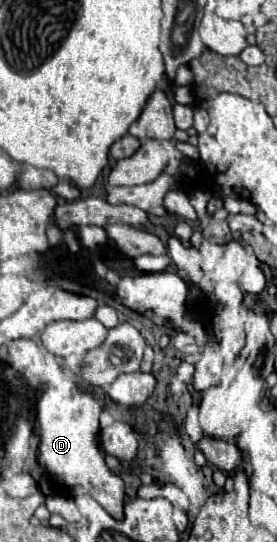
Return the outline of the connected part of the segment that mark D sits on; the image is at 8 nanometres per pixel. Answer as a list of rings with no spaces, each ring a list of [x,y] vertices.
[[[49,387],[41,401],[39,401],[39,413],[37,421],[41,425],[41,443],[39,443],[39,463],[59,479],[77,479],[77,477],[89,477],[93,487],[93,497],[101,507],[115,519],[123,519],[123,503],[125,499],[125,483],[121,477],[113,475],[105,463],[105,455],[97,445],[97,433],[99,433],[99,415],[101,415],[101,403],[85,391],[69,393],[69,397],[63,399],[63,391]]]

